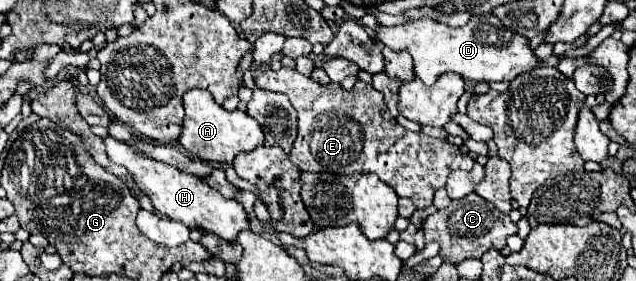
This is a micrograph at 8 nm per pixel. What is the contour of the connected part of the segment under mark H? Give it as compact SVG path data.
M106 136L104 144L106 144L108 158L114 164L122 164L130 172L130 176L134 178L138 188L152 200L152 206L160 214L166 214L172 220L184 222L188 228L200 226L200 228L204 228L204 232L214 232L226 242L234 242L240 230L250 228L248 216L246 216L242 204L236 200L224 198L220 192L210 188L202 178L184 174L178 168L172 168L170 164L164 164L160 160L152 160L150 156L144 156L144 152L136 152L136 148L132 148L130 144L126 144L122 140L116 140L112 136Z

